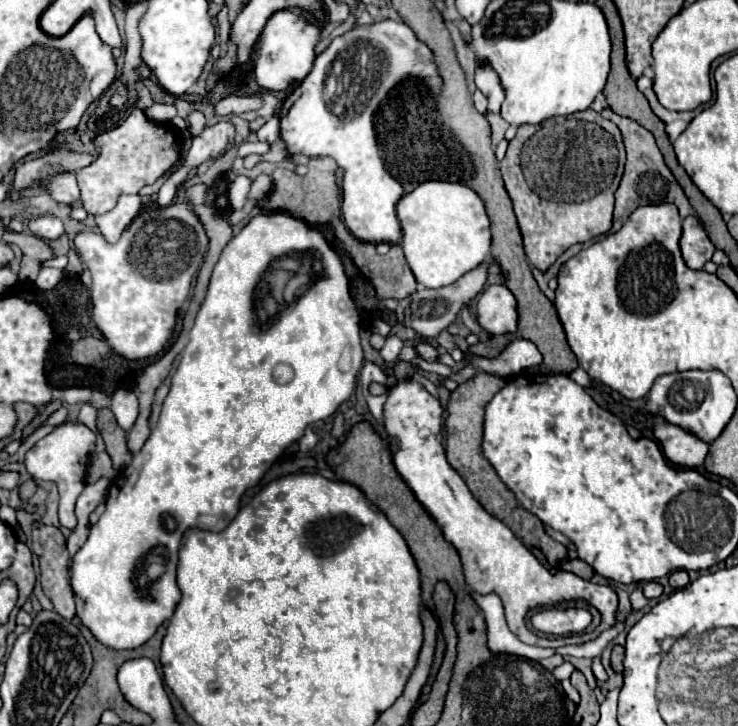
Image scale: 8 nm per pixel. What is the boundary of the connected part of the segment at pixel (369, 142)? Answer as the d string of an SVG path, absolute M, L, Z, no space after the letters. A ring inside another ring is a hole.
M381 20L369 26L355 26L349 32L333 38L333 42L315 58L315 66L283 102L281 108L281 138L287 144L291 157L295 163L306 165L311 158L329 156L333 158L343 170L343 218L347 228L365 242L393 242L401 238L401 226L395 214L395 204L403 196L403 188L397 180L393 180L387 170L377 146L375 128L373 128L373 114L385 96L405 80L415 78L419 80L431 94L439 94L443 88L443 78L435 64L433 50L417 38L417 34L405 24L395 20Z

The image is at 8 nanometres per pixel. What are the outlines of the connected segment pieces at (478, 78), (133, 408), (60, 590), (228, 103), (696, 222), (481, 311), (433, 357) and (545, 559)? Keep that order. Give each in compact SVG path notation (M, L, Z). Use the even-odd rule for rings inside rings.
M481 64L475 68L475 84L489 98L489 112L499 112L499 106L505 100L505 88L499 74L489 64Z
M117 390L113 394L113 404L111 410L117 418L117 422L121 424L121 428L129 430L139 414L139 404L137 404L137 396L133 390Z
M35 524L33 552L39 556L41 584L45 594L55 604L55 612L61 614L65 620L71 620L75 616L75 600L69 586L69 576L67 576L69 554L61 530L53 526Z
M253 94L253 96L227 96L223 100L219 100L213 110L217 116L231 116L249 112L249 110L259 110L263 108L263 98L261 94Z
M697 216L683 218L683 234L679 244L681 244L681 254L685 264L693 270L703 270L703 264L711 260L715 252L715 246L709 240L707 230Z
M505 284L487 286L477 302L479 326L499 336L517 330L517 300Z
M419 342L415 346L415 352L417 352L417 356L421 356L427 362L437 362L437 350L429 342Z
M477 372L471 380L459 384L449 398L447 406L451 408L451 420L445 420L445 430L447 430L447 442L445 442L445 450L447 450L447 460L449 464L459 472L459 476L467 482L469 490L473 492L473 496L479 500L479 504L497 520L505 522L515 536L531 550L541 550L541 562L549 568L549 570L557 570L557 560L565 560L567 558L567 548L559 542L555 542L547 532L543 522L531 514L529 510L521 508L515 494L501 482L501 478L497 476L495 468L489 464L489 460L481 454L481 438L483 438L483 410L485 406L491 402L491 398L505 386L505 380L487 372Z

